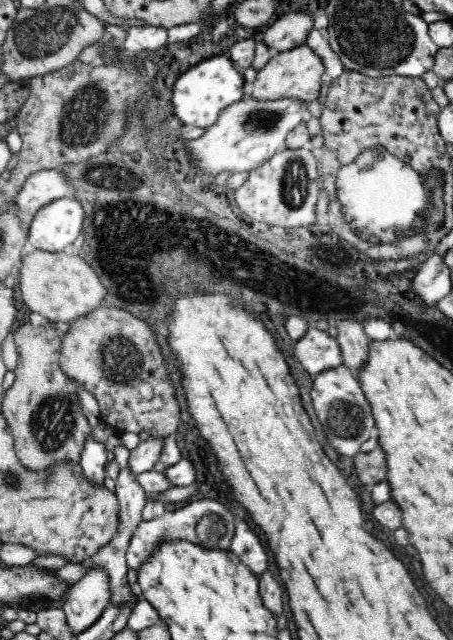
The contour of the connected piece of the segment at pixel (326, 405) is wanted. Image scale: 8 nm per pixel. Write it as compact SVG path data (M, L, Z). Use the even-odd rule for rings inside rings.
M344 366L321 372L313 378L310 397L329 444L341 455L352 457L359 453L361 444L376 436L376 424L371 408L356 376Z

